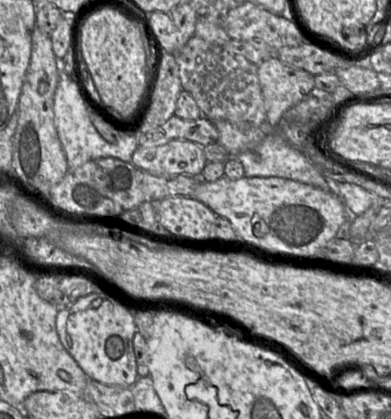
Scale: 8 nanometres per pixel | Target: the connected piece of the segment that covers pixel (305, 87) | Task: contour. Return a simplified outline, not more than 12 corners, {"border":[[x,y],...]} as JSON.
{"border":[[278,57],[258,65],[267,122],[315,89],[315,77]]}

